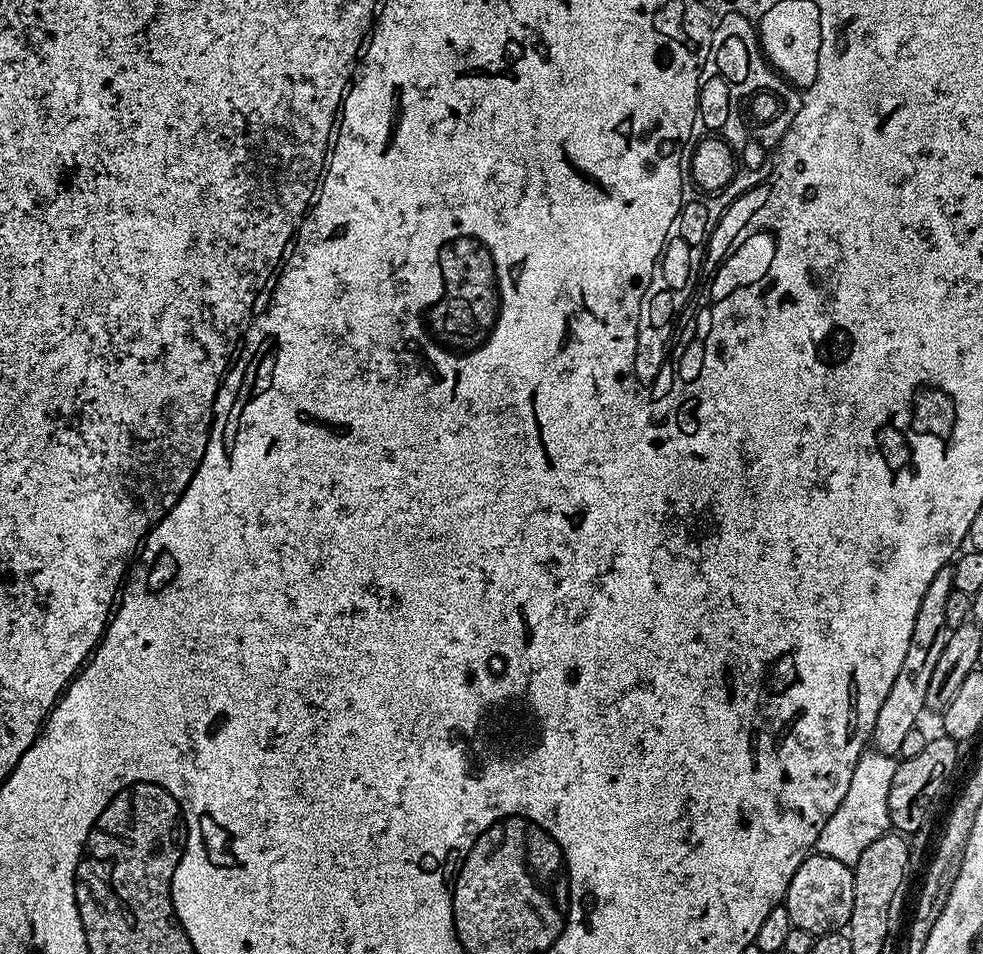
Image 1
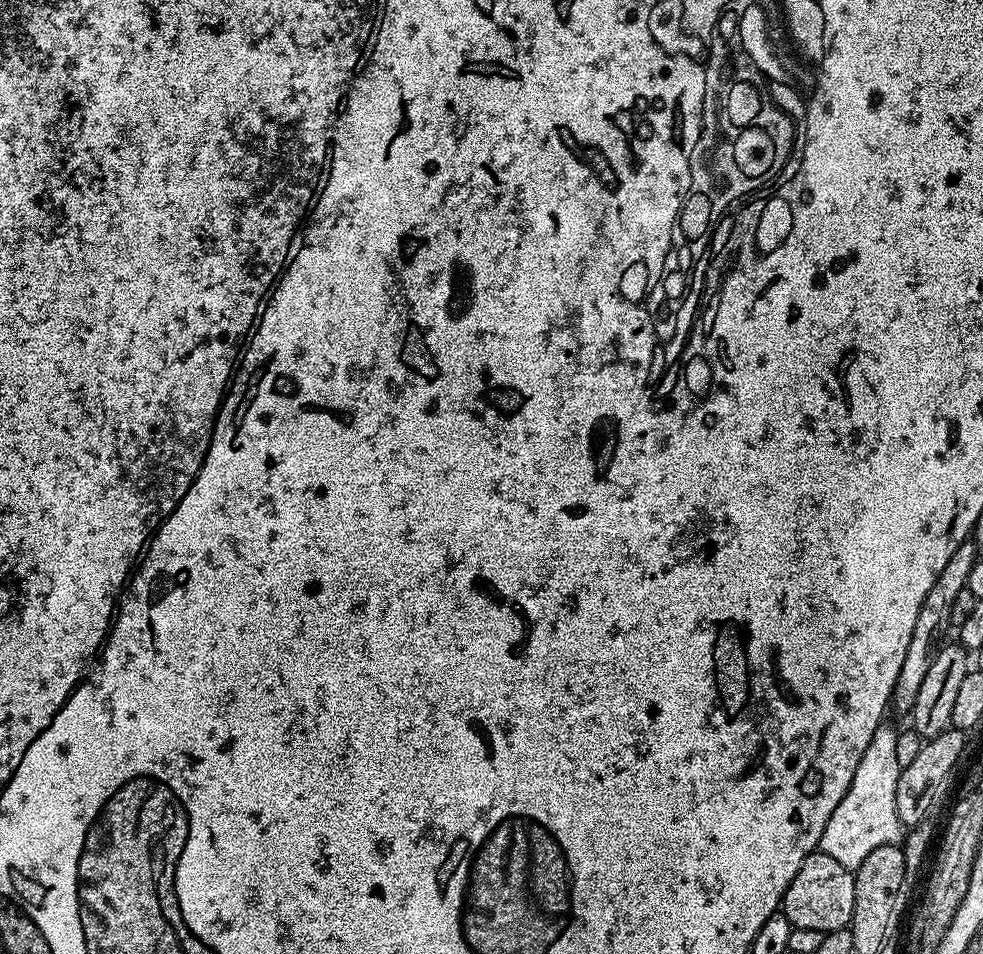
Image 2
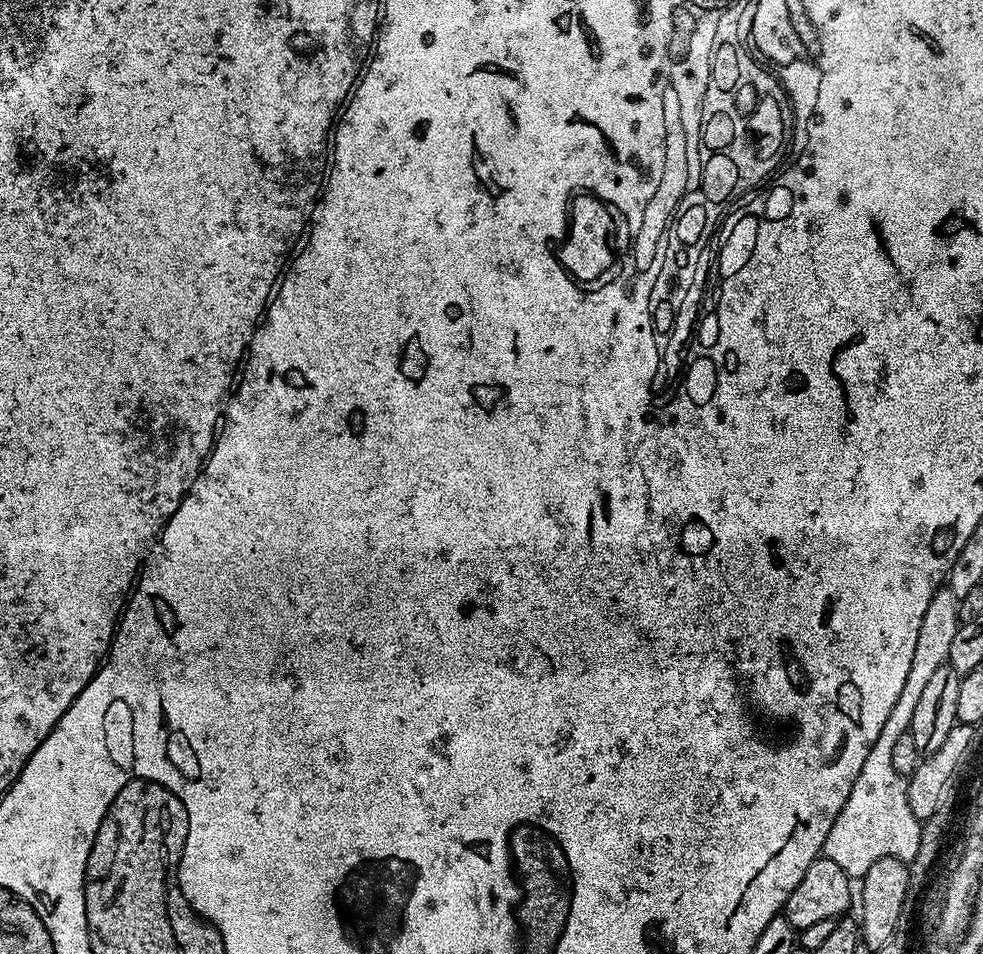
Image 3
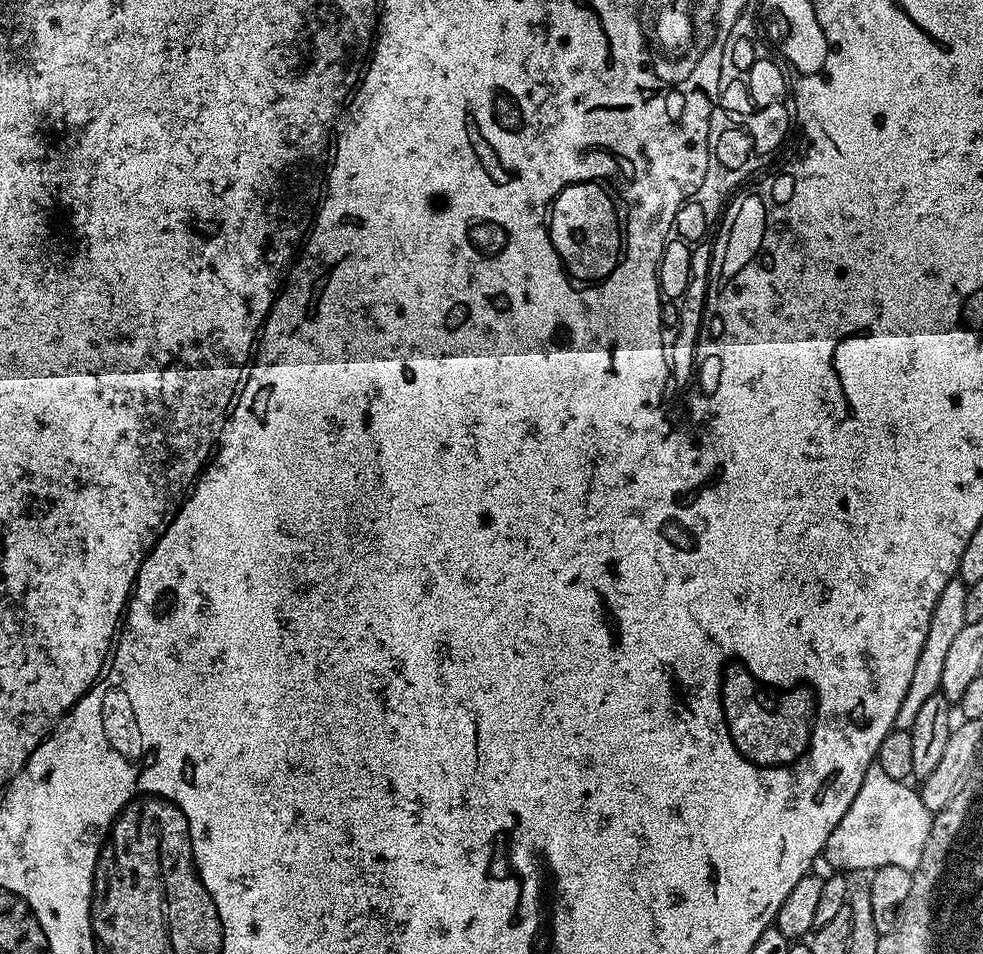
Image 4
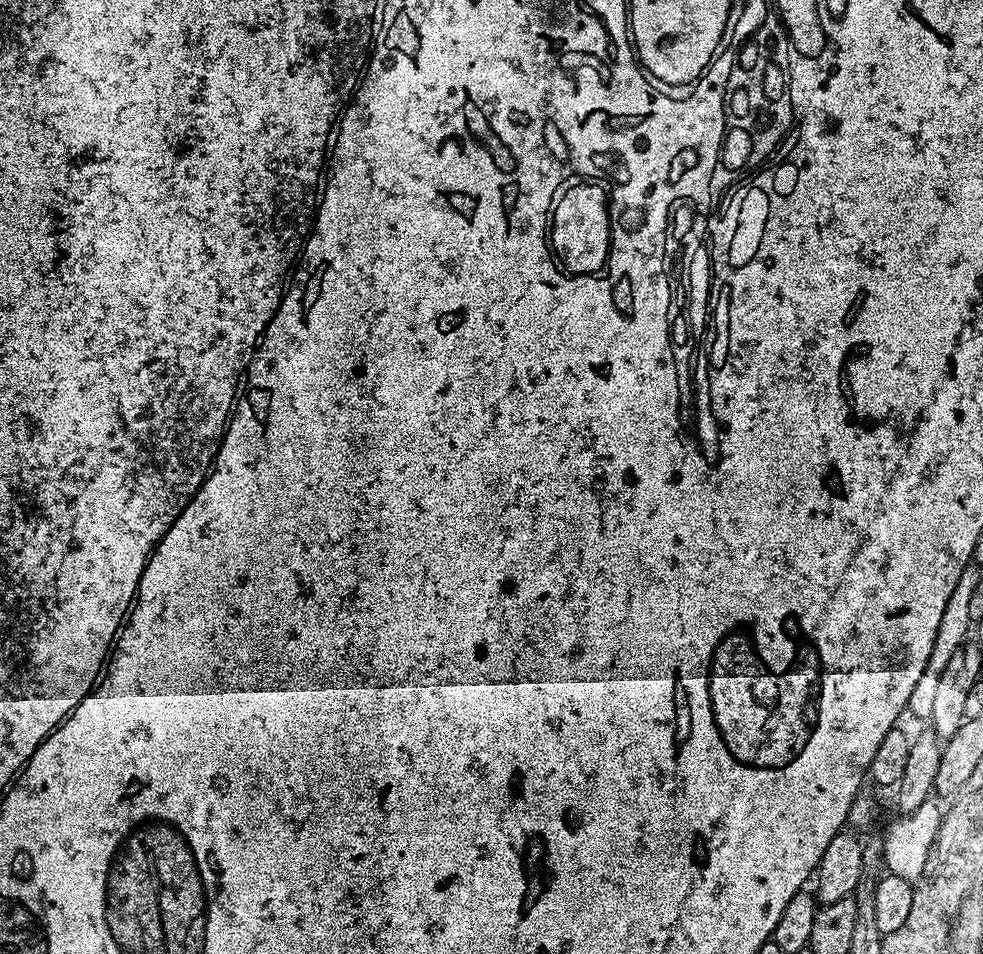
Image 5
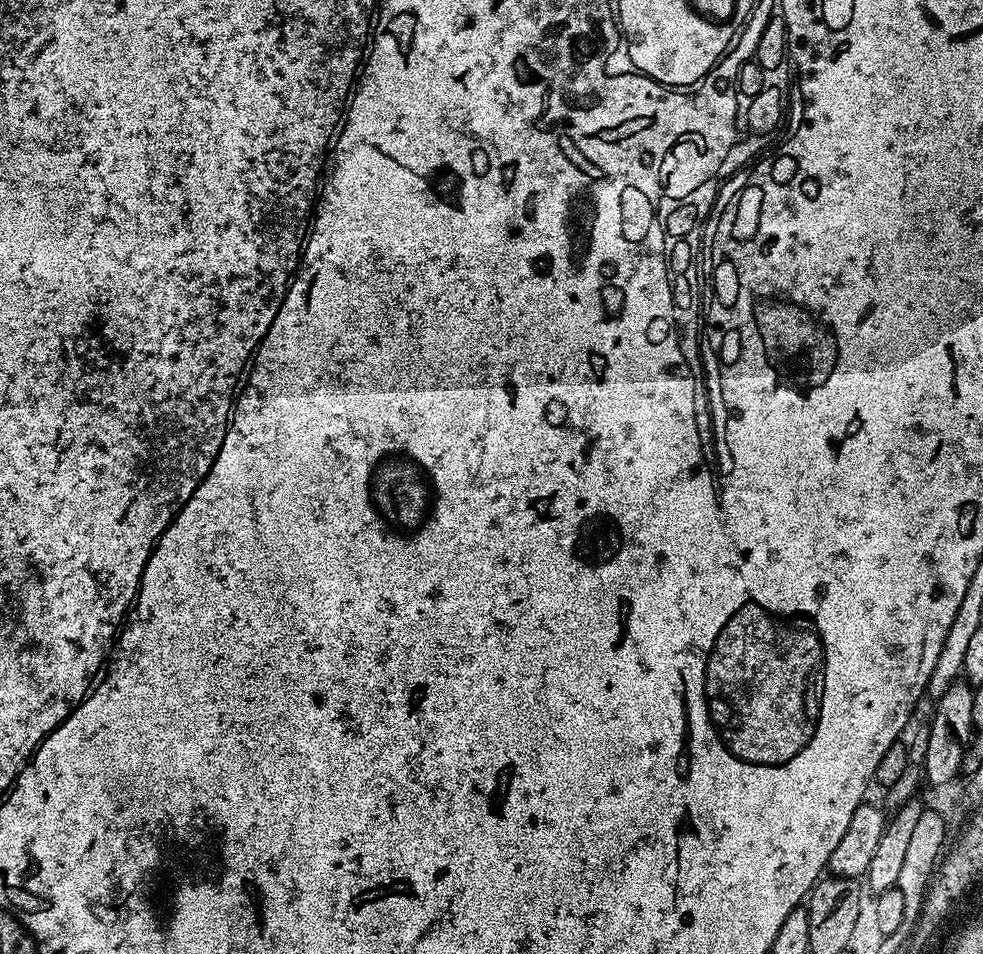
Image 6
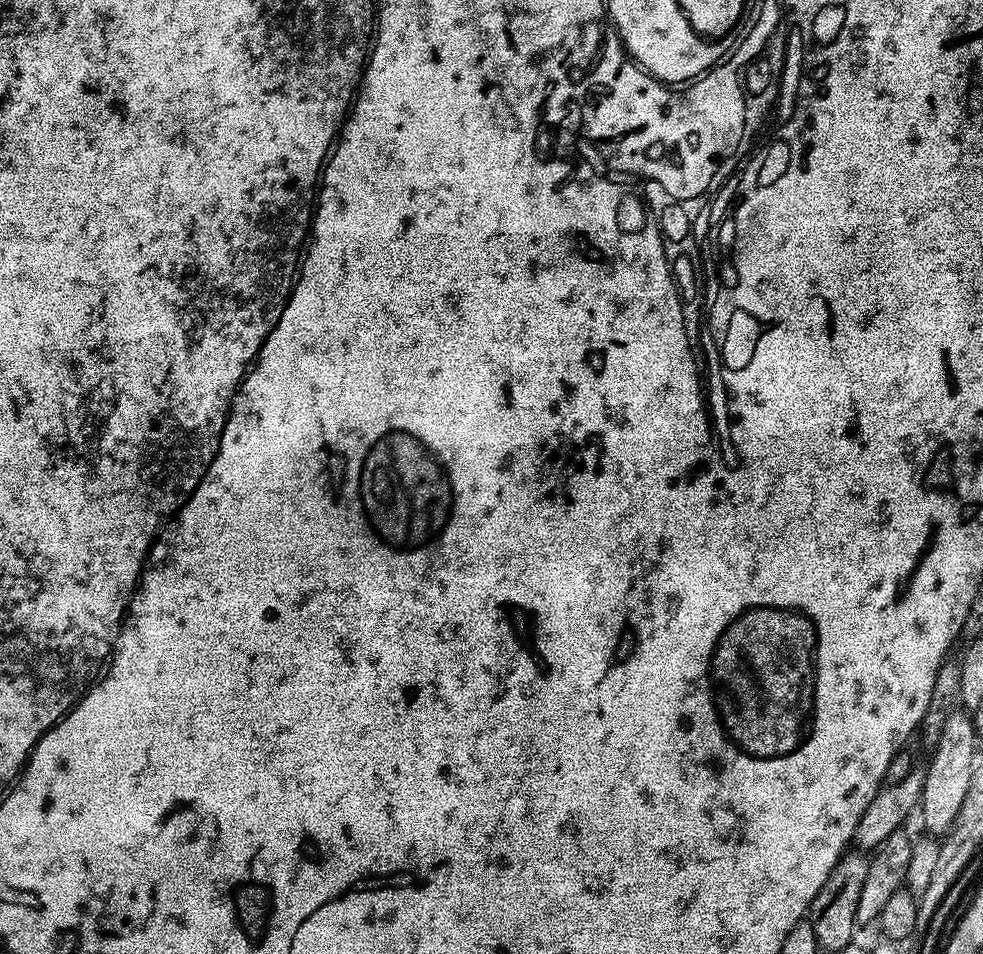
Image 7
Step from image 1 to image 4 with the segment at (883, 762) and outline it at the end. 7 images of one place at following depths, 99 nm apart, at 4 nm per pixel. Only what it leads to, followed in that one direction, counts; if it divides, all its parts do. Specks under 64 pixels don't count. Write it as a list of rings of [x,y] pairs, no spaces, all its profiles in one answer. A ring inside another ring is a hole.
[[[958,578],[946,582],[946,590],[938,594],[938,602],[934,606],[934,614],[930,614],[930,630],[926,630],[926,642],[922,642],[922,654],[918,654],[918,662],[914,666],[914,674],[910,678],[910,690],[906,690],[906,698],[902,698],[902,706],[898,706],[898,718],[896,719],[897,728],[911,729],[914,718],[918,718],[918,710],[926,702],[926,698],[937,695],[940,692],[940,683],[942,682],[942,669],[946,663],[946,654],[950,646],[954,643],[954,638],[966,624],[966,590],[967,584],[963,584]],[[871,764],[862,778],[862,786],[858,786],[858,794],[854,794],[854,802],[850,802],[850,810],[842,814],[842,822],[834,826],[834,834],[826,842],[823,855],[836,868],[849,868],[852,872],[871,873],[882,866],[902,866],[914,869],[922,858],[922,850],[926,850],[926,842],[930,838],[930,826],[933,812],[926,810],[919,791],[911,788],[911,783],[895,780],[882,770],[882,766]]]

